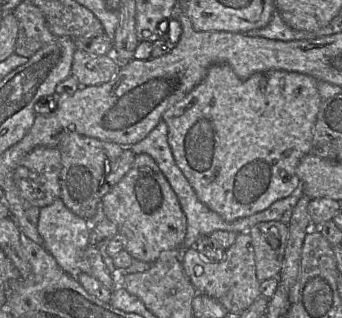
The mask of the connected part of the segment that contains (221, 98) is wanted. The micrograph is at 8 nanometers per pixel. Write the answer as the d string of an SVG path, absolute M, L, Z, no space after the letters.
M215 64L208 69L205 78L191 92L164 112L162 121L168 127L167 141L174 160L195 191L199 201L220 215L224 220L231 222L264 211L275 201L299 192L301 180L297 174L297 166L302 157L310 154L313 128L321 102L318 81L312 76L296 72L272 70L256 73L246 80L241 80L230 66Z

